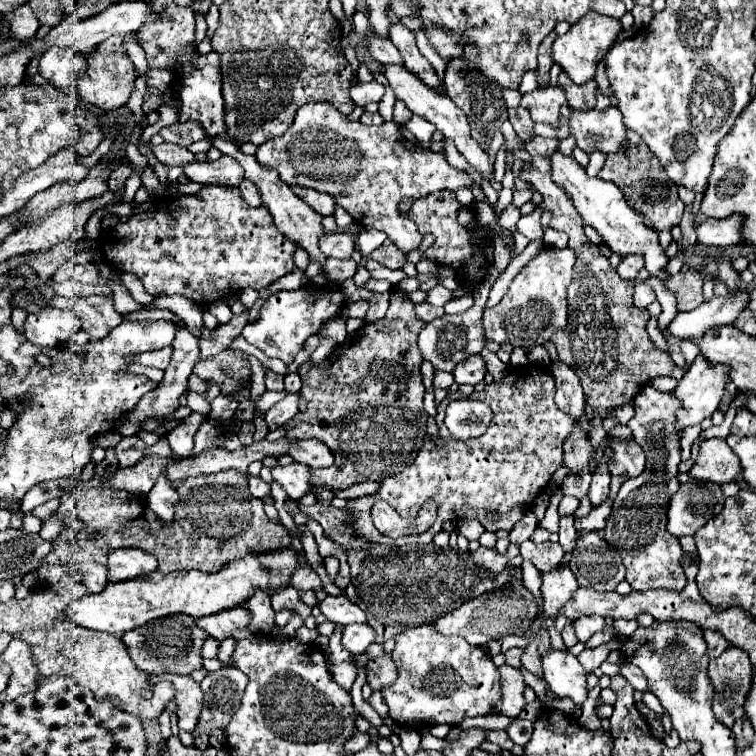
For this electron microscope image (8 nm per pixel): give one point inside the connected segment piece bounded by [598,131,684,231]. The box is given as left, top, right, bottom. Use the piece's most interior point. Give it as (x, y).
(638, 173)

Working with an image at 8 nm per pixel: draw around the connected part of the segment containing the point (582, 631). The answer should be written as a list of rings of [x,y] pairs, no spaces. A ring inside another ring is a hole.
[[[580,617],[574,621],[574,629],[576,629],[576,637],[586,643],[596,631],[600,631],[604,627],[604,619],[602,617]]]

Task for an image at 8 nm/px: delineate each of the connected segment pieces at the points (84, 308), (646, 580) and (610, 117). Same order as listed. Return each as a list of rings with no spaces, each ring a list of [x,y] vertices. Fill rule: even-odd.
[[[90,295],[86,299],[74,301],[74,313],[82,321],[82,329],[90,335],[92,341],[108,337],[114,325],[122,323],[122,315],[114,309],[112,299],[102,295]]]
[[[646,385],[634,397],[636,415],[628,421],[634,431],[634,441],[644,449],[648,465],[644,473],[626,481],[612,505],[612,513],[606,519],[604,539],[620,553],[626,567],[626,581],[634,591],[646,589],[682,589],[686,585],[686,575],[682,569],[682,547],[676,537],[666,531],[668,505],[672,495],[680,489],[678,463],[680,459],[680,439],[682,429],[678,429],[678,409],[682,401],[674,391],[660,391]],[[648,521],[648,523],[646,523]]]
[[[618,107],[606,111],[572,111],[570,133],[576,137],[578,147],[588,155],[600,151],[604,155],[620,153],[620,143],[626,141],[626,125]]]

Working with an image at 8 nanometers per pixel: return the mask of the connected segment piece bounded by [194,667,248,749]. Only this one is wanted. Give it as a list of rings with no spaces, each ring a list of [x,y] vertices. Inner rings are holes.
[[[224,667],[204,677],[200,683],[204,693],[202,721],[198,721],[198,733],[194,733],[194,745],[198,749],[208,747],[212,729],[226,729],[232,715],[240,709],[246,683],[248,677],[234,667]]]

